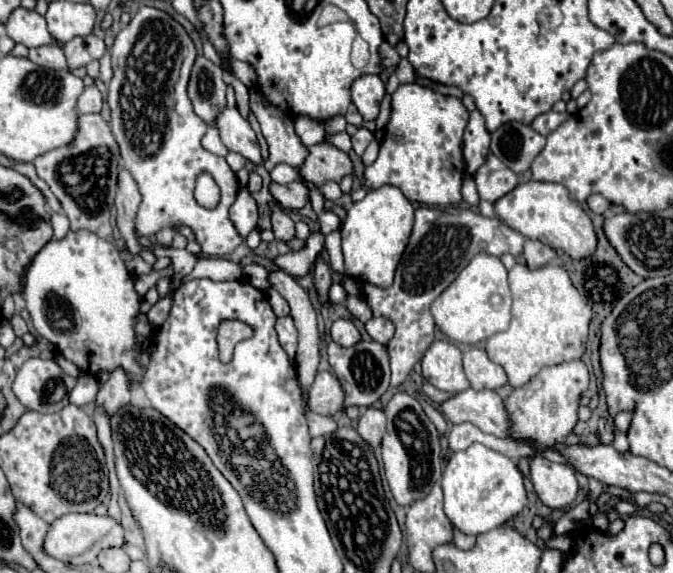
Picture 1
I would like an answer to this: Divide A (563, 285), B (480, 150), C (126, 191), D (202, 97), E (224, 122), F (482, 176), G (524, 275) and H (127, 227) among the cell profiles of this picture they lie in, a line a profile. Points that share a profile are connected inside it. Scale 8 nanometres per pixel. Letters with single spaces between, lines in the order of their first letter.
A G
B
C H
D
E
F

